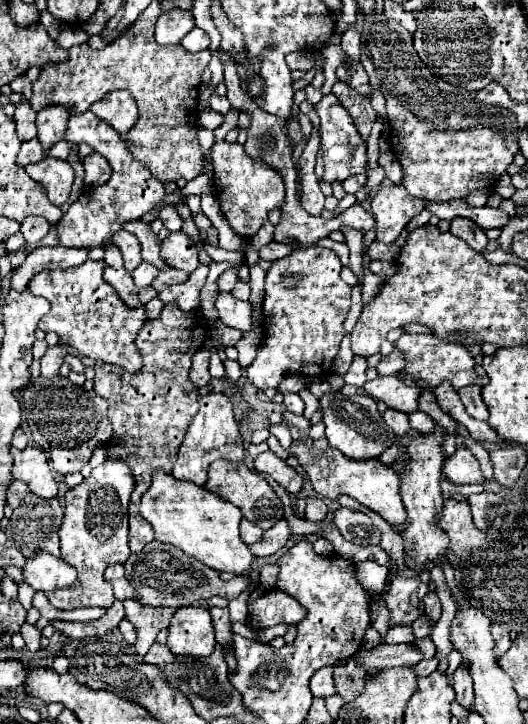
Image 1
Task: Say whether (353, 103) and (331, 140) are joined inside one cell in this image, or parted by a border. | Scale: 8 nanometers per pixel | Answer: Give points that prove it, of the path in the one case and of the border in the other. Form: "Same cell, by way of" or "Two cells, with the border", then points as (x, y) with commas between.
Two cells, with the border (331, 92), (352, 116), (358, 133), (366, 142)

